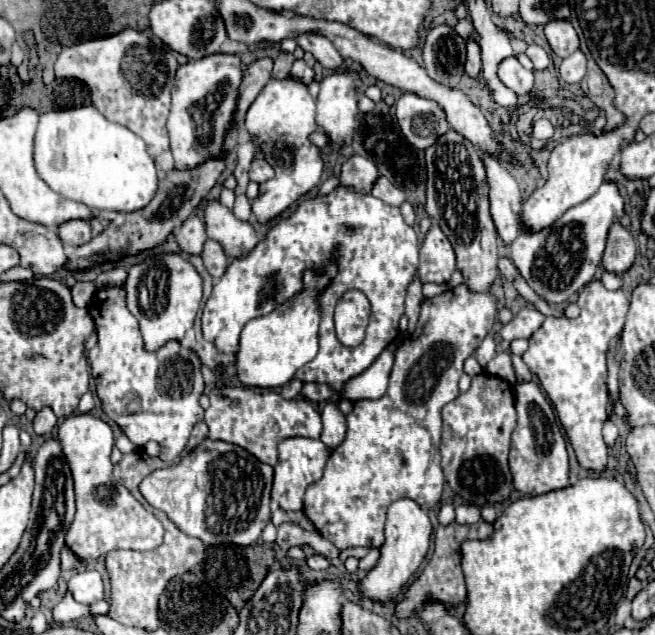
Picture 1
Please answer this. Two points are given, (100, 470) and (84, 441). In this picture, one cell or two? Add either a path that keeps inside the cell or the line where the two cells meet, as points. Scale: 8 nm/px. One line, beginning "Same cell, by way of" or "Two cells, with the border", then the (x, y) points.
Same cell, by way of (88, 457)

